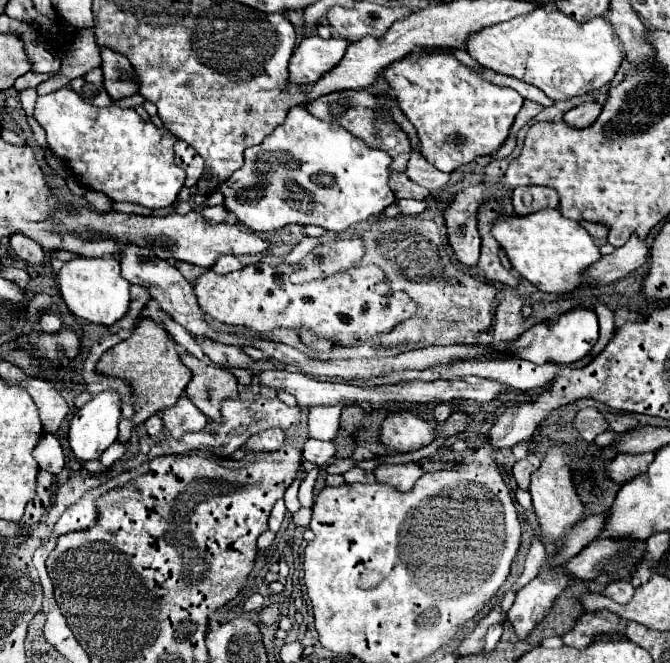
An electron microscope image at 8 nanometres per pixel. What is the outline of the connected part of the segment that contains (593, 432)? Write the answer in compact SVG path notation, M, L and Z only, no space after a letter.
M586 407L576 413L572 419L572 427L580 433L580 437L588 443L592 443L600 433L608 431L608 425L604 425L604 415L596 407Z

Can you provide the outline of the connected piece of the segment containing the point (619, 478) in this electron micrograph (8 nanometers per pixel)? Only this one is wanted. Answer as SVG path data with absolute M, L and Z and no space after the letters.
M618 453L606 467L608 475L616 481L616 483L626 483L630 479L634 479L636 475L644 473L646 467L654 461L654 453L640 453L640 455L626 455L626 453Z

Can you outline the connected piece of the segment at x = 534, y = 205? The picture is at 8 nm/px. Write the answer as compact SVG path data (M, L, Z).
M518 187L512 193L516 215L530 215L546 207L558 207L558 195L550 187Z

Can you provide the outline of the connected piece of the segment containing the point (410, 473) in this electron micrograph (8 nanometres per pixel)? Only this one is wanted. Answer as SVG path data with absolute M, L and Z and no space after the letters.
M406 463L406 465L378 465L374 469L376 481L390 485L394 489L400 491L410 491L416 483L416 479L422 475L424 471L416 465L416 463Z

